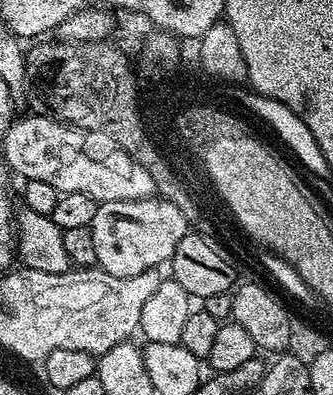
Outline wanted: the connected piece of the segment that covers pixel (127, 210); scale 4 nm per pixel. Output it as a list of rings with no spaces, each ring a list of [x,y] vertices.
[[[163,198],[101,201],[89,227],[92,242],[96,242],[97,267],[108,274],[127,277],[165,265],[180,238],[187,234],[186,220],[187,213]]]

